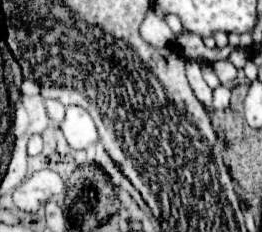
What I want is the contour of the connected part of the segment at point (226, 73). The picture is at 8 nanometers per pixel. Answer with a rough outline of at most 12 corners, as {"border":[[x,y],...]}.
{"border":[[227,59],[215,63],[215,73],[223,85],[237,77]]}

